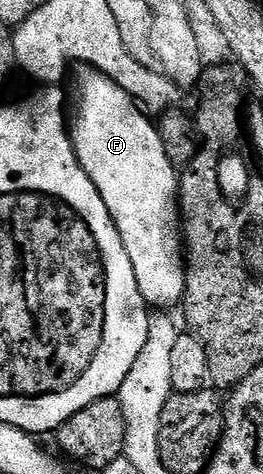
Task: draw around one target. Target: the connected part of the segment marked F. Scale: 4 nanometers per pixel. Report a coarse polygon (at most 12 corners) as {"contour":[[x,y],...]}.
{"contour":[[77,76],[73,149],[153,310],[185,298],[178,169],[111,78]]}

